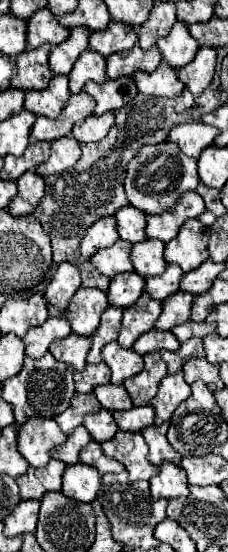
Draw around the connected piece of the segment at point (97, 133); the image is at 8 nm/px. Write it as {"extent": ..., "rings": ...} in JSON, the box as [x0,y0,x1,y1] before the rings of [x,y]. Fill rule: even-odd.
{"extent":[72,113,114,143],"rings":[[[114,113],[92,115],[86,121],[82,121],[80,125],[76,125],[76,129],[72,129],[72,133],[80,143],[90,143],[90,141],[104,139],[112,125],[114,125]]]}

